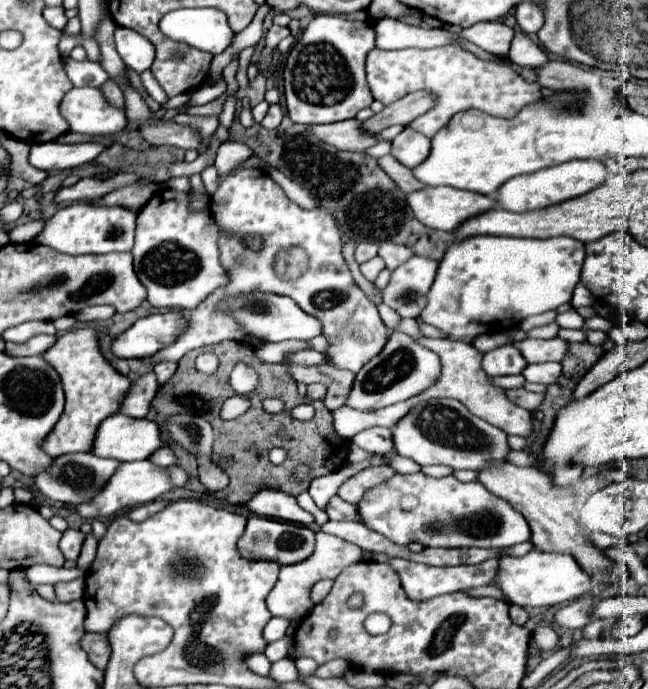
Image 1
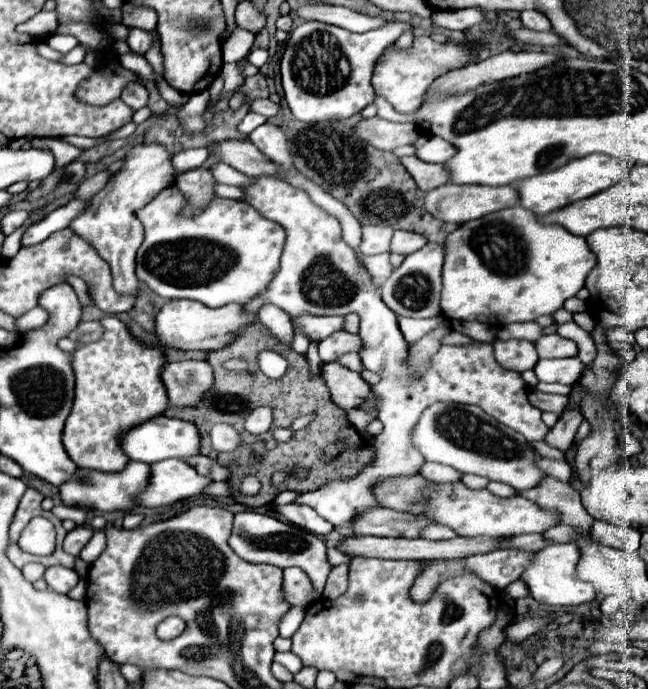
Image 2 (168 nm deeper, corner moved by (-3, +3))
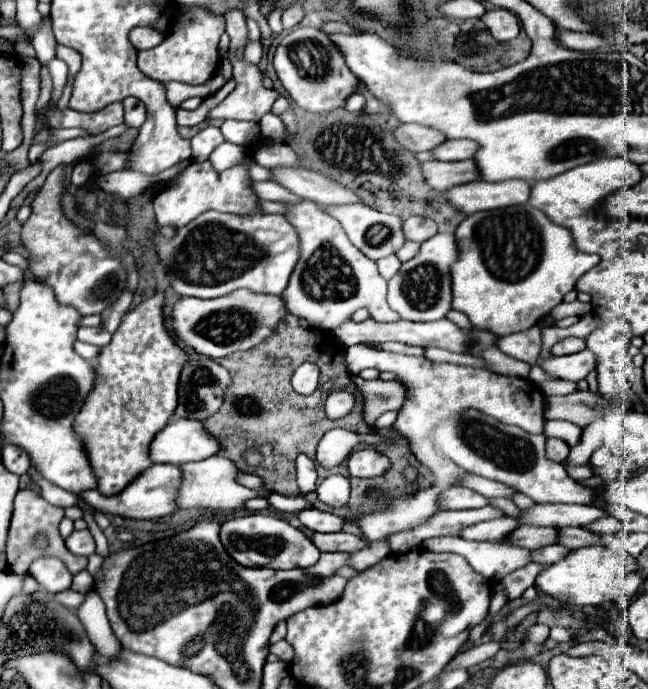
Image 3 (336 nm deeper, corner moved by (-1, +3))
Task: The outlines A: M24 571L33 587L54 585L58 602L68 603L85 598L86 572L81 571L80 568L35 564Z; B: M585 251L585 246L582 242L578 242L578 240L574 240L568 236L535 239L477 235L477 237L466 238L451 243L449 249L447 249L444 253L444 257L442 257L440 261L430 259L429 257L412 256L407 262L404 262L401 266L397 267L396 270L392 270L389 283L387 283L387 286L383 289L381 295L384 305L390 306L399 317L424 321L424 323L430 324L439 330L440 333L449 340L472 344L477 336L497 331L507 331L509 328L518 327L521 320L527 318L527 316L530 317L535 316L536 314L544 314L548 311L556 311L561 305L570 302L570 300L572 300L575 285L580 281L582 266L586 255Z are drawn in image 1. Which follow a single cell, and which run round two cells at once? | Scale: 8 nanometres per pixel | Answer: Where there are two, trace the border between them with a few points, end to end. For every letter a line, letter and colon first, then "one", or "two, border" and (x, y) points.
A: two, border (84, 577), (76, 577), (69, 581), (58, 581), (54, 585)
B: two, border (438, 261), (434, 279), (426, 294), (426, 301), (424, 308), (419, 314), (419, 319)

